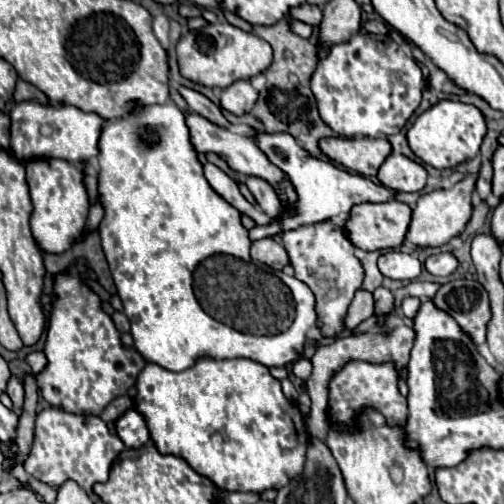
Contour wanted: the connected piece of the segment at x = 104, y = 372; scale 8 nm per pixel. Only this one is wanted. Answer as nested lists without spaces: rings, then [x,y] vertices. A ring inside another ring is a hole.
[[[61,273],[53,279],[53,309],[47,321],[47,339],[43,353],[47,365],[37,373],[37,385],[43,399],[75,415],[101,415],[117,397],[133,387],[139,371],[145,367],[143,355],[135,347],[121,343],[113,319],[101,309],[101,299],[83,281],[83,275]]]

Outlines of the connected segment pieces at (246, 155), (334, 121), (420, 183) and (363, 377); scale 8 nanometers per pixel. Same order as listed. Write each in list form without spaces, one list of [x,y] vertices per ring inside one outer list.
[[[185,113],[185,123],[189,127],[189,135],[191,135],[191,143],[195,147],[197,153],[217,153],[231,169],[239,171],[241,175],[255,175],[255,177],[261,177],[265,181],[269,181],[281,203],[289,203],[289,201],[295,201],[295,191],[291,189],[291,185],[287,183],[285,175],[273,165],[269,163],[269,159],[265,157],[265,153],[255,145],[255,141],[247,139],[247,137],[241,137],[241,135],[235,135],[233,131],[229,131],[227,127],[219,127],[211,121],[207,121],[205,117],[201,117],[199,113]]]
[[[361,29],[357,35],[353,35],[353,39],[333,45],[329,53],[317,63],[317,69],[311,75],[311,91],[317,99],[317,109],[321,119],[325,119],[325,123],[335,133],[343,137],[393,135],[405,127],[407,119],[421,103],[423,73],[407,47],[397,45],[387,35],[373,35]]]
[[[391,153],[377,177],[385,187],[395,191],[421,191],[427,183],[427,171],[401,153]]]
[[[347,363],[329,383],[329,421],[351,425],[363,407],[375,407],[379,409],[391,425],[403,425],[407,419],[407,401],[403,395],[399,395],[397,389],[397,371],[391,363],[383,365],[371,365],[371,363]]]

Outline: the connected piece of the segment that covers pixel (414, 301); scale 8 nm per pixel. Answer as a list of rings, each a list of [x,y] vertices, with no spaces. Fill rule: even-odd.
[[[409,297],[409,299],[405,299],[405,301],[403,301],[403,305],[401,305],[403,315],[405,315],[405,317],[409,317],[409,319],[415,319],[415,315],[417,315],[419,307],[421,307],[421,301],[419,301],[417,297]]]

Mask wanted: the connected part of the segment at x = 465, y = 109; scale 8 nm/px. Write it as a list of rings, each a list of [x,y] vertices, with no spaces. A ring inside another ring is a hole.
[[[439,101],[425,113],[421,113],[411,129],[407,131],[407,141],[413,153],[427,165],[437,169],[455,167],[467,159],[473,159],[479,153],[481,141],[485,137],[485,117],[475,105],[459,101]]]

